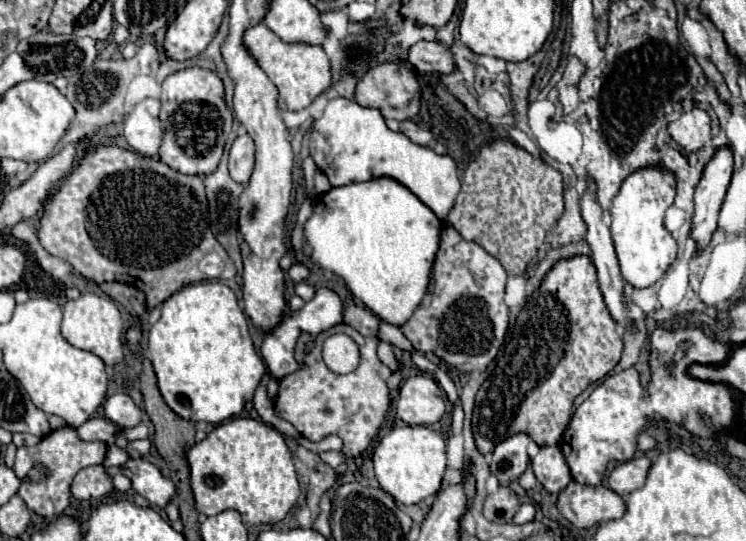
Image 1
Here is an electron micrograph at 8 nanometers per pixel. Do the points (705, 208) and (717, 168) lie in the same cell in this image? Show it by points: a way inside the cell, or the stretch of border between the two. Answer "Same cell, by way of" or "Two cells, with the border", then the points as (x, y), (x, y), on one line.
Same cell, by way of (703, 207)

